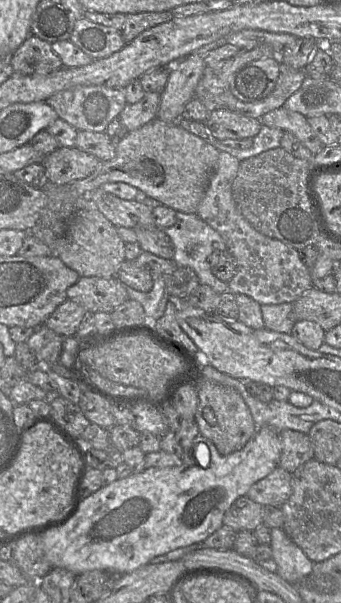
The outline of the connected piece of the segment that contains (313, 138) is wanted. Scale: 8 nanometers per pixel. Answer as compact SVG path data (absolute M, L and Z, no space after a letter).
M282 106L263 115L259 120L262 125L292 133L313 155L323 147L307 118L301 113L287 110Z

